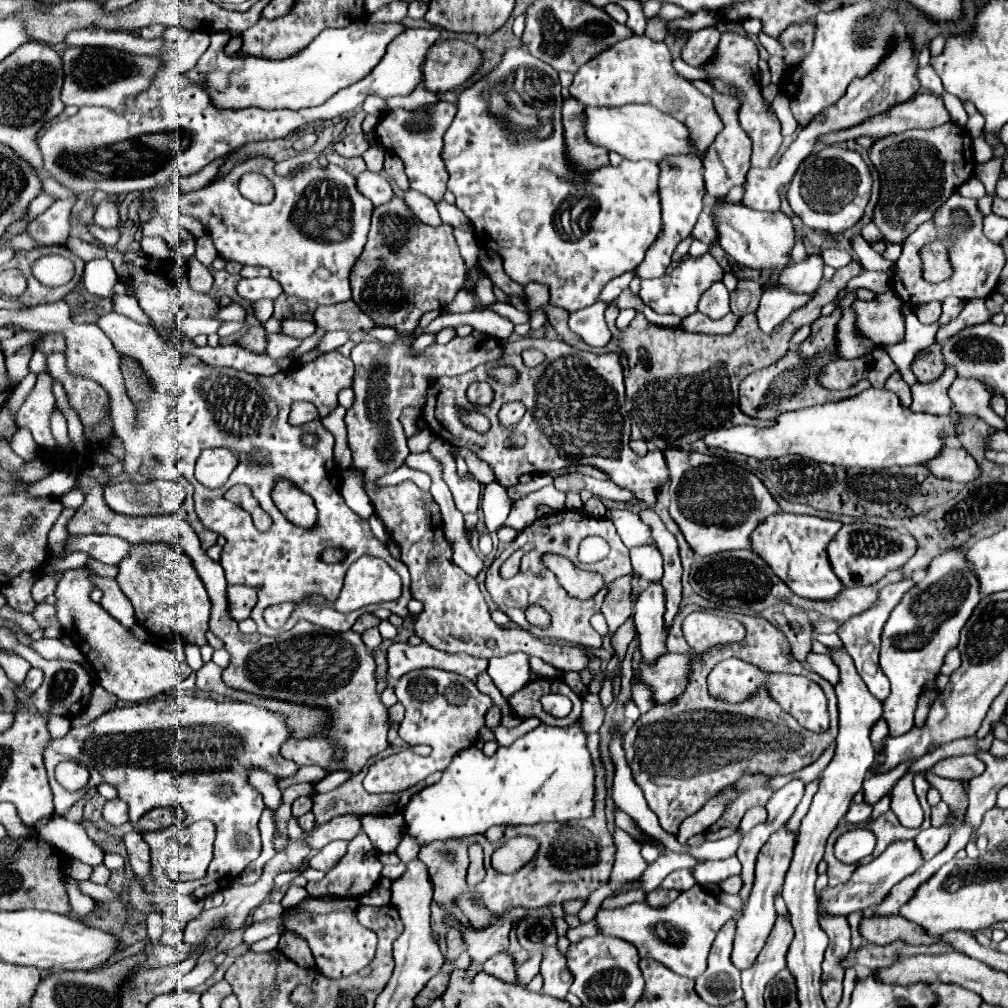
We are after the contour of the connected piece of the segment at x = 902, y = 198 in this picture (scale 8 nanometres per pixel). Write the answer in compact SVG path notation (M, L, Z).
M954 122L936 126L932 130L906 130L896 136L876 138L870 148L870 160L876 166L878 176L880 176L880 202L874 208L872 222L878 224L880 230L884 228L884 224L888 224L890 230L900 230L900 232L890 232L890 234L900 234L900 242L904 242L904 238L912 230L916 230L922 222L932 218L934 210L940 204L944 204L948 200L948 196L960 184L964 184L976 170L976 162L974 162L974 154L972 154L972 138L962 126L958 126Z

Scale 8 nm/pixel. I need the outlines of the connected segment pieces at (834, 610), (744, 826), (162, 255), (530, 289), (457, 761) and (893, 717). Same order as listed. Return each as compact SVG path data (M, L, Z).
M868 586L868 588L846 588L844 594L840 594L840 598L836 598L836 602L828 602L828 604L808 600L806 608L822 612L824 616L832 616L834 620L838 620L842 624L842 622L850 620L852 616L866 612L876 602L878 602L878 590L874 586Z
M750 808L746 814L744 814L744 818L742 818L742 824L740 824L740 830L744 830L744 834L746 832L750 832L756 824L762 824L762 822L766 822L766 816L768 812L766 812L766 808Z
M142 238L142 250L154 258L160 258L160 260L168 260L168 258L174 258L174 250L162 240L162 238Z
M530 282L526 286L526 300L528 300L528 308L530 310L538 310L540 306L548 304L550 300L550 290L546 284L538 284L538 282Z
M540 724L536 730L524 734L510 746L500 746L492 758L486 758L476 746L460 752L442 774L440 782L424 788L412 796L412 802L404 810L406 834L416 840L418 846L430 842L446 842L472 834L484 834L490 826L500 824L538 824L538 822L568 822L592 816L594 810L594 766L586 748L586 734L580 724L566 728Z
M948 550L932 560L926 578L904 594L902 602L892 610L884 626L880 650L880 666L892 684L890 696L882 702L890 738L906 734L914 726L912 718L918 708L918 698L938 678L944 656L958 646L960 630L976 608L976 602L980 602L978 582L966 570L964 554L960 550Z

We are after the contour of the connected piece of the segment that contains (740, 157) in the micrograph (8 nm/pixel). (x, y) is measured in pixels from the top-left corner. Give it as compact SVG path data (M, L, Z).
M720 94L718 98L712 98L714 106L720 114L720 118L724 118L724 130L716 136L716 140L708 146L708 154L704 156L704 182L706 182L706 190L712 196L726 196L730 192L730 188L744 184L746 172L750 170L750 156L752 156L752 142L748 138L748 134L744 134L744 130L740 130L738 118L736 118L736 106L740 102L736 102L736 98L728 98L728 94Z

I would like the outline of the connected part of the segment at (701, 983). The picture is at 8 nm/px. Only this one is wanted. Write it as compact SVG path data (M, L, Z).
M728 920L712 944L708 970L696 980L696 992L712 1006L724 1006L742 998L740 970L730 960L734 934L736 920Z

